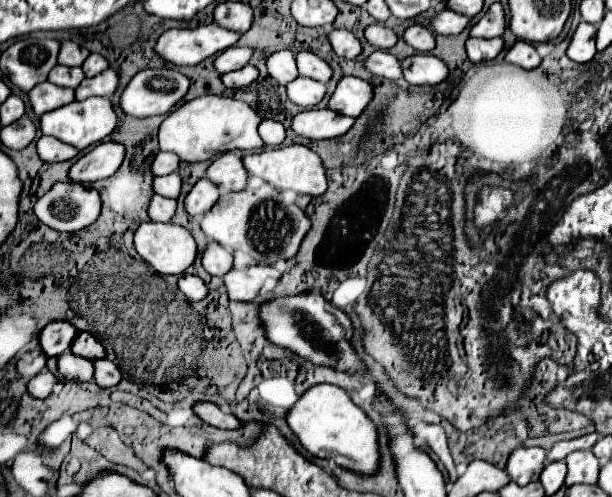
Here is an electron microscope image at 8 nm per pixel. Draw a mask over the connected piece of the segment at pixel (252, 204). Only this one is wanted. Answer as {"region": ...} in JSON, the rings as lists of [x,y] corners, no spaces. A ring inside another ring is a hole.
{"region":[[[271,186],[221,196],[217,204],[213,204],[213,208],[201,216],[199,224],[209,240],[215,240],[229,250],[241,250],[259,264],[275,264],[281,258],[295,256],[311,226],[305,212],[295,204],[281,204],[279,192]]]}

